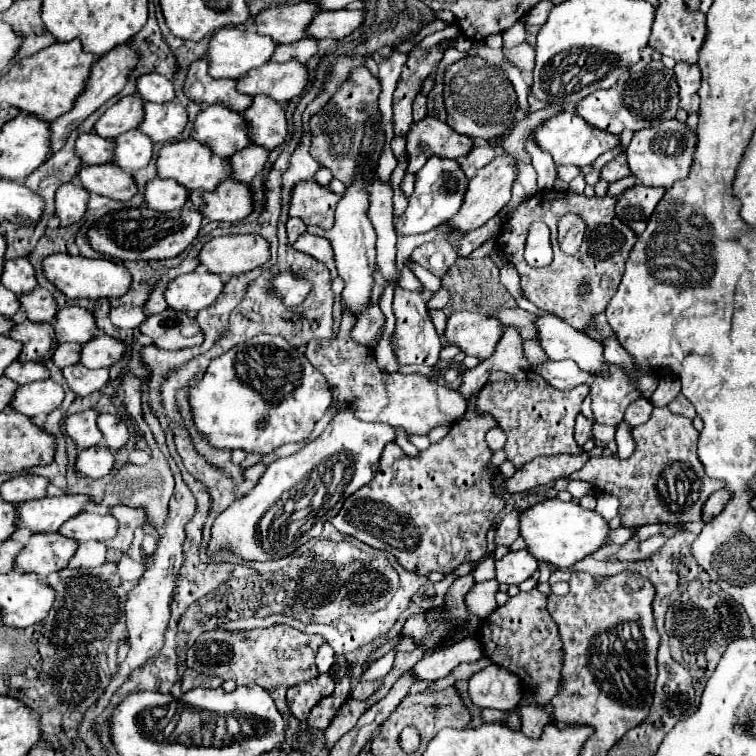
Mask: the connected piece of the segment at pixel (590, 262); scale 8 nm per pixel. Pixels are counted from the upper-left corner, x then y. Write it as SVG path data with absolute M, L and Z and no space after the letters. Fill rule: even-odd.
M555 189L537 191L533 197L523 201L515 209L515 213L511 213L509 221L503 225L497 237L497 247L505 253L509 263L513 263L521 275L523 295L531 303L535 303L541 311L553 313L581 331L587 329L591 317L595 317L597 313L603 313L605 307L609 305L623 277L623 267L625 267L629 251L633 249L633 241L637 241L637 235L615 217L615 201L617 199L607 197L607 195L603 199L597 199L597 197L589 199L585 195L575 195L569 191L555 191ZM565 213L577 213L587 225L583 245L575 255L565 255L557 243L557 221ZM533 221L543 221L551 229L551 243L553 243L555 257L551 265L541 267L541 269L527 265L523 259L527 229ZM583 281L587 281L593 287L593 293L587 299L581 299L577 295L577 289Z

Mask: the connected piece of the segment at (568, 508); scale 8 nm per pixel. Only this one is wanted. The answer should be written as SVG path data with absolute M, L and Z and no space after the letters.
M543 499L527 509L521 511L519 521L519 535L523 537L527 551L537 557L537 561L567 569L575 561L581 561L583 557L595 553L599 547L605 545L605 537L609 533L607 523L601 515L595 511L581 509L575 503L565 503L561 499Z

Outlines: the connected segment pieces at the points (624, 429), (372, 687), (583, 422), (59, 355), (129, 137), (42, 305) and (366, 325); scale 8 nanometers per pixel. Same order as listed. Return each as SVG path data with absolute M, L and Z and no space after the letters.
M626 423L617 425L615 441L617 441L617 445L619 445L619 449L617 449L617 457L627 459L627 457L633 453L633 449L635 449L635 441L631 436L631 428Z
M359 681L351 693L351 699L367 699L381 689L381 681Z
M577 415L577 425L575 425L575 441L577 445L585 445L585 441L593 439L593 419L587 419L583 415Z
M63 343L57 345L55 353L53 353L53 363L63 369L67 365L75 365L79 361L79 353L81 353L81 345L79 343Z
M139 129L127 131L121 137L115 137L113 143L115 143L113 163L131 175L151 161L153 141L147 135L143 135Z
M35 287L29 293L19 295L19 301L21 301L21 307L25 309L27 317L33 323L43 323L43 321L51 323L57 313L57 305L55 305L51 293L41 287Z
M378 304L369 305L361 311L361 317L357 317L357 323L351 331L353 341L357 341L359 345L365 345L369 349L375 347L375 335L379 331L379 327L385 323L385 315L381 313Z

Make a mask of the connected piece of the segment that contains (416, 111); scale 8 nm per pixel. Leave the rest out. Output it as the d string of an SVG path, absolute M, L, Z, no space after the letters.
M419 93L412 105L412 111L413 111L413 121L415 123L419 122L421 119L423 119L427 115L427 97L423 94Z

